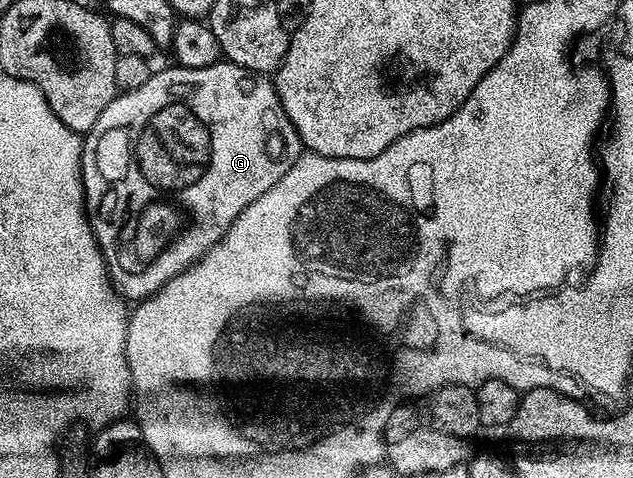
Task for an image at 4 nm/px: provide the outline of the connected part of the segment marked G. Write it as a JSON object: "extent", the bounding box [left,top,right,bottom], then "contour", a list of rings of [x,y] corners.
{"extent":[80,60,302,300],"contour":[[[227,60],[218,61],[206,68],[186,68],[172,64],[169,70],[157,69],[150,74],[146,84],[117,93],[116,99],[108,105],[106,112],[98,116],[94,128],[88,131],[82,145],[84,155],[80,157],[80,173],[84,179],[84,204],[92,224],[92,234],[104,253],[112,285],[128,300],[149,298],[159,292],[170,279],[197,262],[205,250],[209,250],[232,227],[232,221],[243,210],[254,204],[254,200],[258,200],[262,192],[270,192],[270,188],[278,184],[278,180],[282,180],[286,172],[290,172],[290,168],[300,159],[302,153],[300,137],[290,116],[282,108],[273,79]]]}

